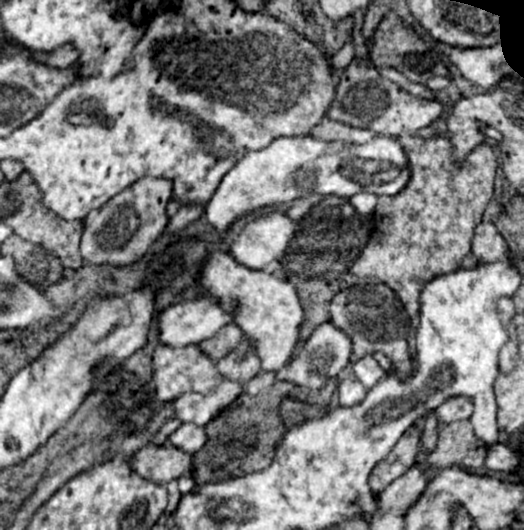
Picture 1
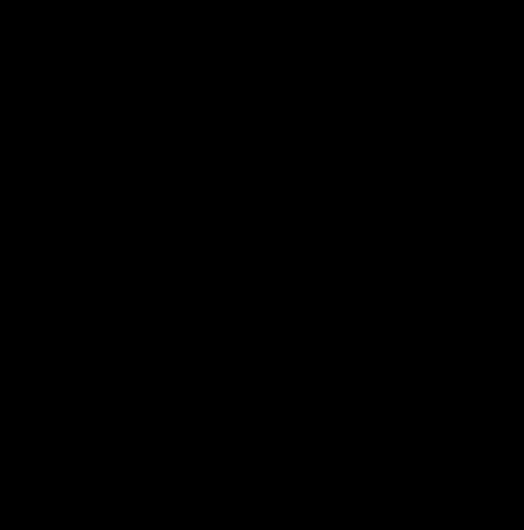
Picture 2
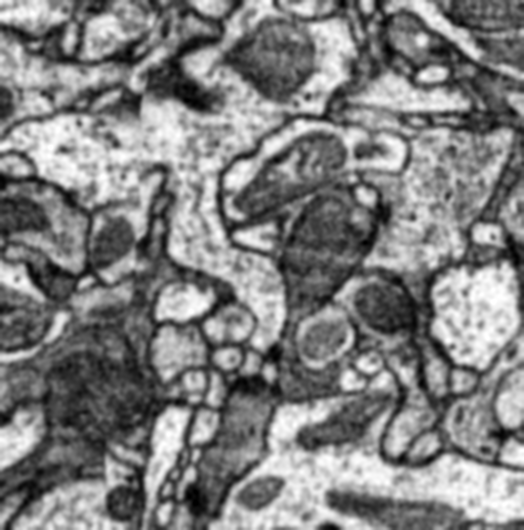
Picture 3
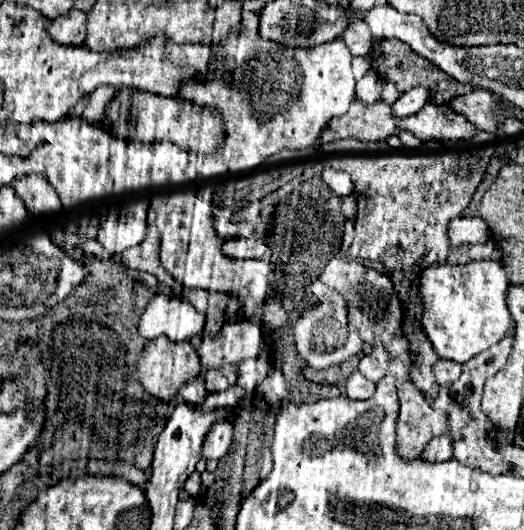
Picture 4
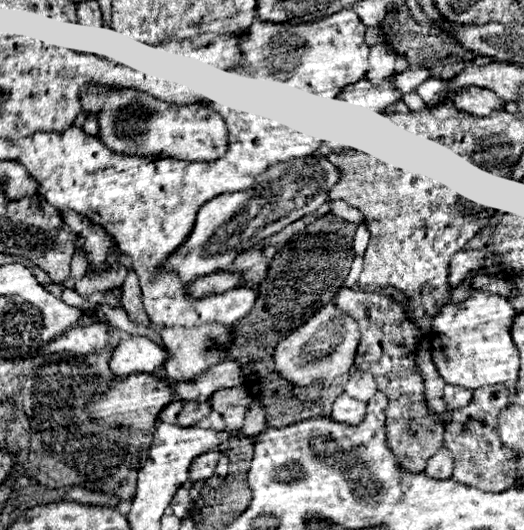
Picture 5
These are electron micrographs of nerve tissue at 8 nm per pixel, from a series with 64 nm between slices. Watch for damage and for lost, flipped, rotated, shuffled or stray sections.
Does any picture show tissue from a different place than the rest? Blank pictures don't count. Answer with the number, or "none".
none

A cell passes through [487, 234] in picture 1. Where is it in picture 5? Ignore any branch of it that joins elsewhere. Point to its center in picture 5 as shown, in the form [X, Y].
[461, 265]

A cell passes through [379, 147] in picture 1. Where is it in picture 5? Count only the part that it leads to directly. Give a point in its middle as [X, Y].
[231, 224]

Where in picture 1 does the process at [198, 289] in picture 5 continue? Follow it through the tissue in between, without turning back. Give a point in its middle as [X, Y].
[264, 242]

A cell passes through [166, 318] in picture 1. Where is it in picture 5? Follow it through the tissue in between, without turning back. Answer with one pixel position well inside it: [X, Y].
[138, 355]

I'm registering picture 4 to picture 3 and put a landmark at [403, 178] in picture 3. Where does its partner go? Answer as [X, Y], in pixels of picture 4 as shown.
[382, 167]

